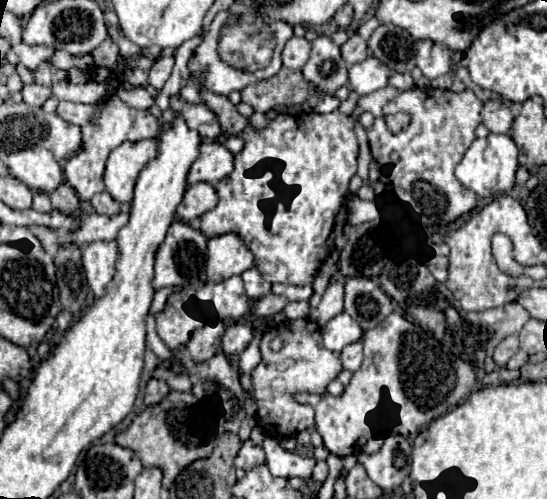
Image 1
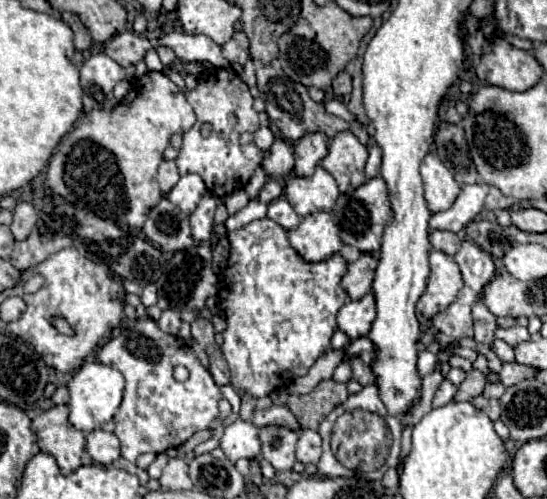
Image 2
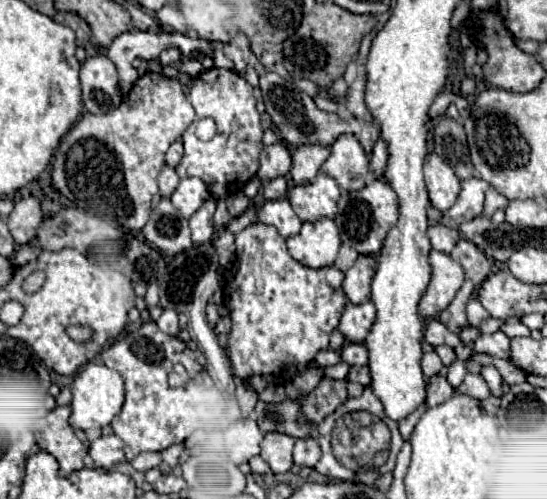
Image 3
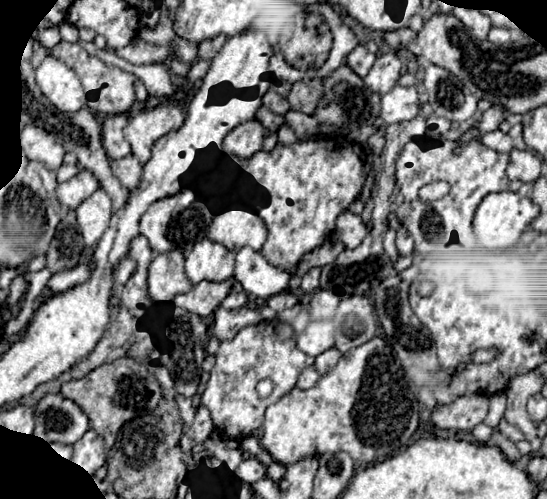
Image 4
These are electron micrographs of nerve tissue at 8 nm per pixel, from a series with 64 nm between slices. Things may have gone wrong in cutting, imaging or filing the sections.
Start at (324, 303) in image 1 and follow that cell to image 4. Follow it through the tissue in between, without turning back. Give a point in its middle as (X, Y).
(323, 303)

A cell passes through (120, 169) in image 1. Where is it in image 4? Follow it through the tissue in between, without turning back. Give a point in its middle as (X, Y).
(146, 126)

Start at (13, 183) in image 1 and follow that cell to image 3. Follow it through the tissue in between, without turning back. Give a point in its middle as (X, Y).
(520, 213)

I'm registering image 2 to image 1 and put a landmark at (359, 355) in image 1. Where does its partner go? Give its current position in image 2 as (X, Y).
(161, 174)

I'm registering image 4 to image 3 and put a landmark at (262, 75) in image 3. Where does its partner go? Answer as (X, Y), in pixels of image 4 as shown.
(188, 402)

